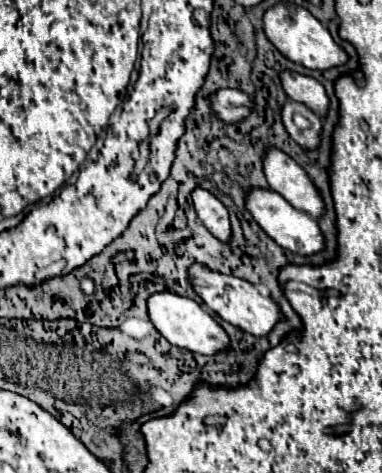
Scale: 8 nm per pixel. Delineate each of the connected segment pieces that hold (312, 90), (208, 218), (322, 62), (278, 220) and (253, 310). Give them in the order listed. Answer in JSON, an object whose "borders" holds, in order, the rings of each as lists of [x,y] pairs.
{"borders":[[[[290,70],[280,74],[280,80],[282,80],[282,86],[284,86],[290,100],[306,104],[318,116],[328,114],[330,98],[328,98],[324,86],[318,80],[314,80],[310,76],[290,72]]],[[[196,188],[192,192],[192,200],[196,206],[198,218],[210,230],[210,234],[214,238],[218,238],[220,242],[228,244],[232,240],[232,228],[230,228],[230,218],[228,218],[226,206],[214,194],[206,192],[204,188]]],[[[276,4],[274,8],[266,10],[264,32],[266,32],[268,40],[288,60],[302,64],[304,68],[310,68],[310,70],[328,70],[328,68],[334,68],[334,66],[344,66],[350,58],[344,52],[344,48],[334,42],[332,34],[328,32],[328,28],[324,28],[320,24],[320,20],[316,20],[310,12],[306,12],[306,8],[298,8],[294,4],[290,4],[290,10],[288,10],[286,4]]],[[[254,188],[248,190],[248,198],[246,198],[246,206],[250,208],[254,220],[260,224],[260,228],[274,240],[278,242],[282,248],[298,254],[298,256],[312,256],[318,254],[326,248],[326,238],[318,226],[318,222],[306,214],[296,210],[292,204],[288,204],[278,192],[272,190],[262,190],[262,188]]],[[[194,264],[190,266],[190,282],[194,286],[194,292],[204,300],[210,310],[214,310],[222,320],[230,322],[232,326],[238,326],[254,336],[268,336],[272,328],[282,320],[278,304],[270,296],[262,296],[250,282],[242,278],[212,272],[202,264]]]]}

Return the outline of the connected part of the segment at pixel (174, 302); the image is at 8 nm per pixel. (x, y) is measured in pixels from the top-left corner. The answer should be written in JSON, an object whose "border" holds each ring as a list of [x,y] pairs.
{"border":[[[158,292],[150,296],[148,300],[148,314],[156,330],[170,342],[180,348],[186,348],[196,354],[220,354],[230,350],[230,338],[224,332],[224,328],[208,314],[200,304],[196,304],[192,298],[176,296],[170,292]]]}

